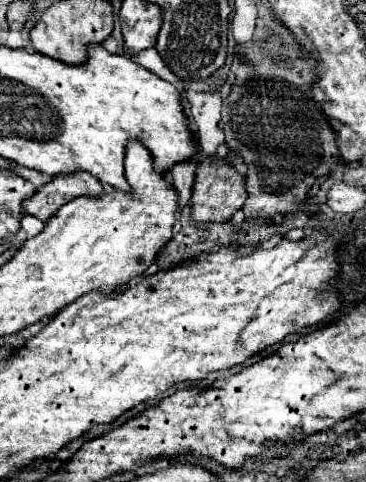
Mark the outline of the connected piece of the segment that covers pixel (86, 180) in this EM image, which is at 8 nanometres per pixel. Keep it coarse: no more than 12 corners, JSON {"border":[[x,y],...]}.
{"border":[[87,171],[55,175],[31,199],[25,213],[47,221],[75,197],[101,195]]}

